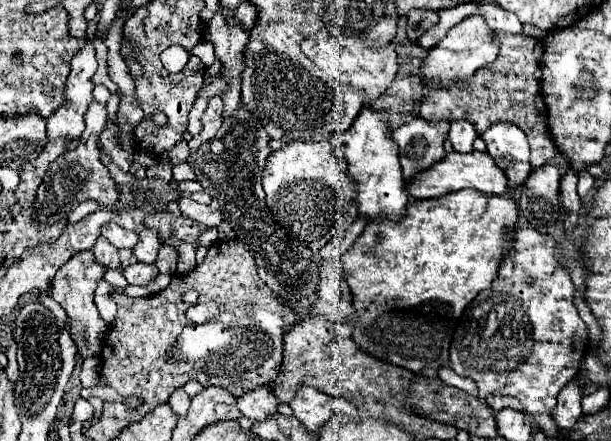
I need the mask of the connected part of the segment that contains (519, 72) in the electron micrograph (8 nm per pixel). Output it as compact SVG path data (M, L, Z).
M498 34L500 38L500 56L486 68L478 70L474 78L456 82L456 88L450 90L424 90L424 102L420 108L420 116L428 122L440 122L440 120L468 120L478 134L482 134L486 128L490 128L496 122L512 122L522 128L530 142L530 164L532 168L544 166L552 162L552 158L558 154L558 148L548 132L546 122L546 104L540 92L540 42L536 38L524 36L524 34Z

